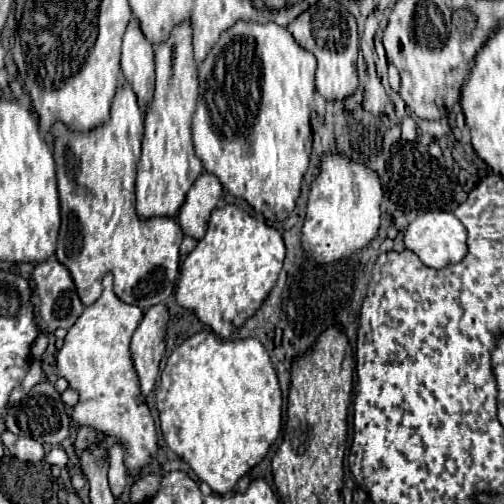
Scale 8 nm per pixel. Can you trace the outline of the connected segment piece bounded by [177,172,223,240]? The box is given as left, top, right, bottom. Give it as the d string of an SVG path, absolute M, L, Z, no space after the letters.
M203 172L195 180L177 216L177 222L183 228L185 236L195 238L195 240L201 240L205 236L207 220L211 212L215 210L221 194L223 194L223 186L213 174Z

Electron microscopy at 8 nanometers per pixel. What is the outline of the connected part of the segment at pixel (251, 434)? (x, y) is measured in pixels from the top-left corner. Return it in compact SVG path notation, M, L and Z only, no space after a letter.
M201 330L201 332L193 334L191 338L187 338L183 344L179 344L171 352L171 356L169 356L169 360L167 360L165 368L163 368L163 374L161 374L161 384L157 386L157 410L159 410L159 418L161 418L161 432L163 432L163 436L167 436L167 446L173 452L177 452L195 470L199 480L207 482L211 486L211 490L217 492L217 494L231 492L233 486L237 484L237 480L241 476L245 476L255 464L259 464L265 458L265 454L269 452L269 448L273 446L273 442L277 440L277 436L281 432L281 422L283 422L281 404L283 404L283 400L281 400L281 388L279 388L277 372L275 372L275 368L273 368L273 364L269 360L267 350L263 348L263 344L259 340L255 340L255 338L245 338L245 340L237 340L237 342L221 340L219 336L215 336L209 330Z

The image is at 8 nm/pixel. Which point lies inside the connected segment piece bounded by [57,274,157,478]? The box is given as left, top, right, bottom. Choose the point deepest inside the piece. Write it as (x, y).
(95, 359)

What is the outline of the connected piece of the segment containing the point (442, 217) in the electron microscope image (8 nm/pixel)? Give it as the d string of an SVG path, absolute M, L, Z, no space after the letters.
M425 212L415 218L405 230L405 246L415 252L429 268L457 264L467 254L467 230L451 212Z

